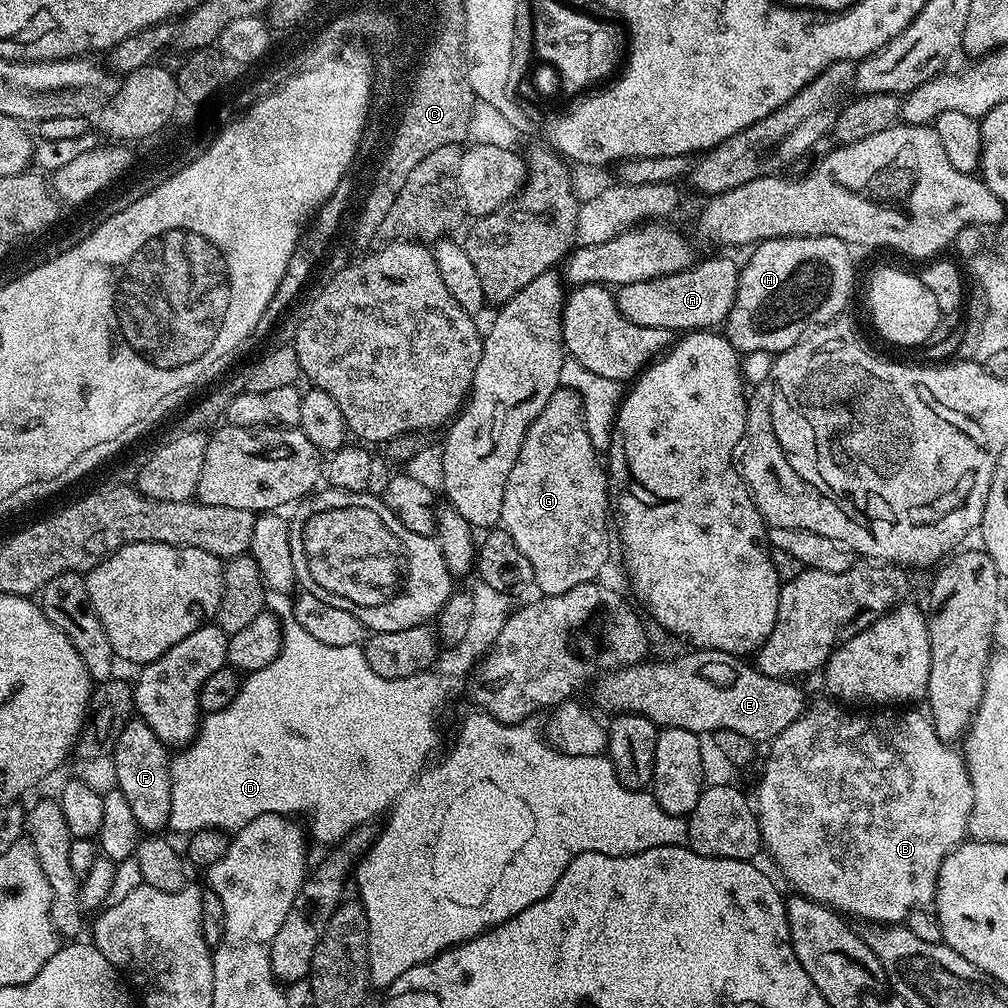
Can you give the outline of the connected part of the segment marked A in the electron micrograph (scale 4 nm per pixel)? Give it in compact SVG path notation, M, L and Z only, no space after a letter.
M712 256L709 260L693 263L692 267L684 268L680 272L674 274L666 274L665 276L659 276L658 278L650 278L646 282L630 282L629 284L619 285L615 289L614 299L618 310L626 319L634 326L646 326L647 328L661 328L662 330L670 330L674 334L687 334L697 330L716 330L721 327L727 321L730 310L734 306L734 298L738 294L738 278L740 277L740 268L738 264L735 264L728 256Z

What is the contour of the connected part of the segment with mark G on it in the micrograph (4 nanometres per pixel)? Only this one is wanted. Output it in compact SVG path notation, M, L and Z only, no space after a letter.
M559 388L550 398L550 402L546 402L546 406L542 406L542 414L538 414L538 418L534 418L534 422L526 430L526 438L522 438L522 446L518 450L518 458L514 462L514 470L510 470L510 478L506 482L506 494L502 498L500 524L504 531L510 534L510 538L514 538L514 546L518 546L518 550L522 550L522 554L526 554L526 562L530 562L530 570L532 571L535 587L537 589L540 587L539 591L545 596L565 594L568 590L572 590L574 586L595 581L599 577L596 575L603 570L604 563L608 560L608 532L610 536L608 474L601 457L596 453L594 446L590 442L590 434L586 434L580 396L574 390Z

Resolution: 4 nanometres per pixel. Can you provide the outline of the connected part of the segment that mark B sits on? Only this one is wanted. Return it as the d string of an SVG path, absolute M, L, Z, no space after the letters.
M825 698L826 700L811 701L810 707L798 717L794 722L790 722L790 726L786 726L786 730L782 730L782 734L778 734L776 739L771 741L768 752L768 761L764 764L764 773L760 776L760 785L756 788L756 796L754 795L754 807L756 810L756 818L760 821L760 839L766 852L772 855L774 863L780 867L780 872L793 884L795 891L799 895L816 900L820 904L826 904L829 908L841 913L847 914L849 917L861 916L864 922L871 922L876 926L900 926L907 921L908 915L912 909L921 906L928 906L935 901L936 898L936 883L938 882L938 874L942 870L942 862L948 857L950 852L953 852L959 844L963 844L968 836L968 819L970 818L970 810L974 806L974 790L972 783L968 777L968 765L964 763L964 757L959 751L956 752L951 743L946 742L942 738L938 738L935 726L932 725L931 719L923 711L906 712L910 710L878 710L882 712L847 712L847 707L841 706L835 699Z

